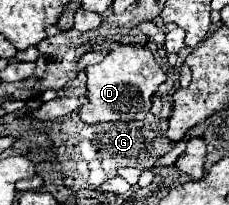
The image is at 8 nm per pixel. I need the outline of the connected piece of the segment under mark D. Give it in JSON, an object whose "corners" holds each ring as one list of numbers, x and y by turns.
{"corners":[[120,45,110,51,100,63,86,67,86,97,88,105,80,107,80,119,84,123,102,121,130,121,130,105,136,95,154,95,158,85,166,79,152,53,142,45]]}

